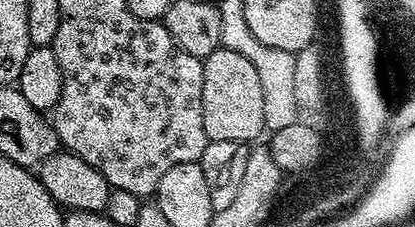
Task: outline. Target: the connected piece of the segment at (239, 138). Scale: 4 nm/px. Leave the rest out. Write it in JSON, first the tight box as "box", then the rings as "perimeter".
{"box":[203,48,265,144],"perimeter":[[[219,48],[203,59],[203,128],[207,128],[211,142],[227,140],[253,144],[260,139],[257,137],[265,130],[263,88],[247,56]]]}

